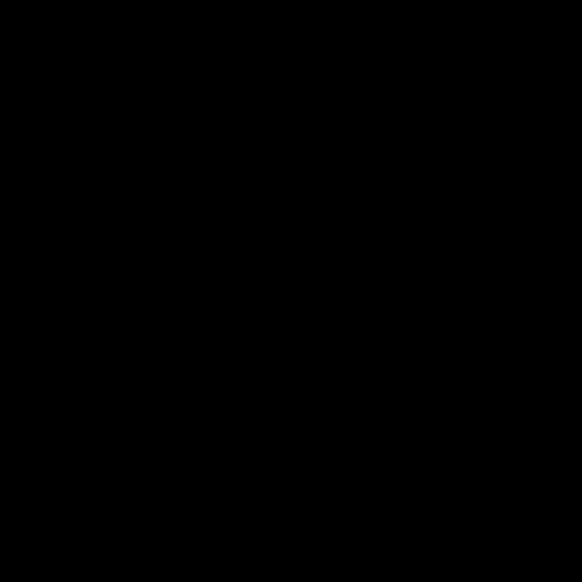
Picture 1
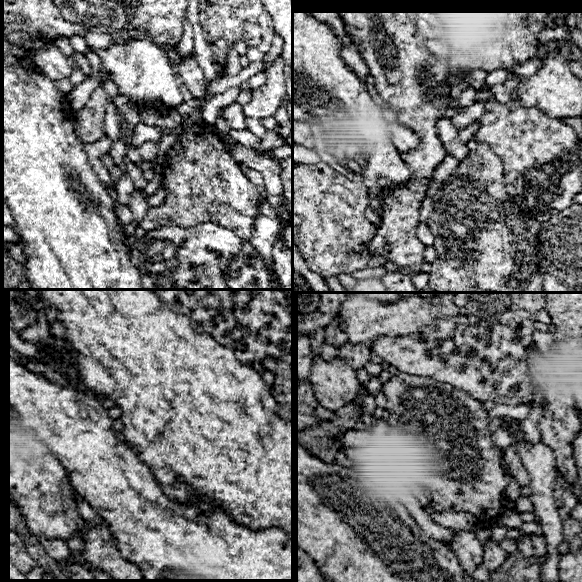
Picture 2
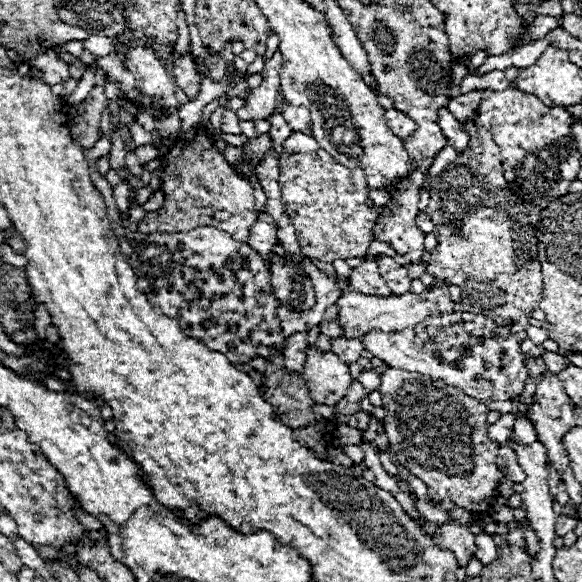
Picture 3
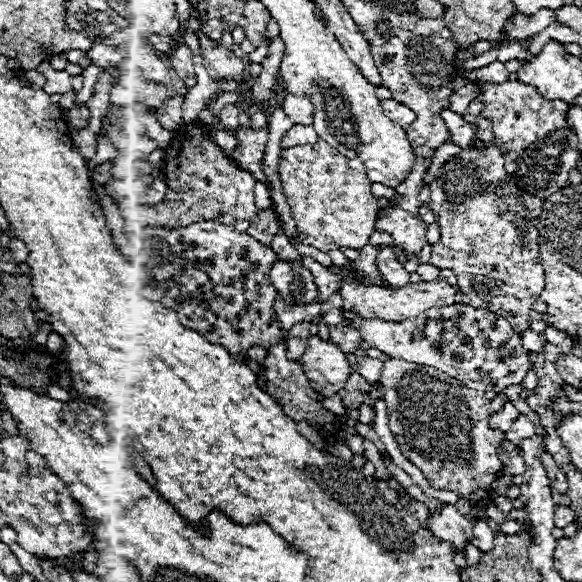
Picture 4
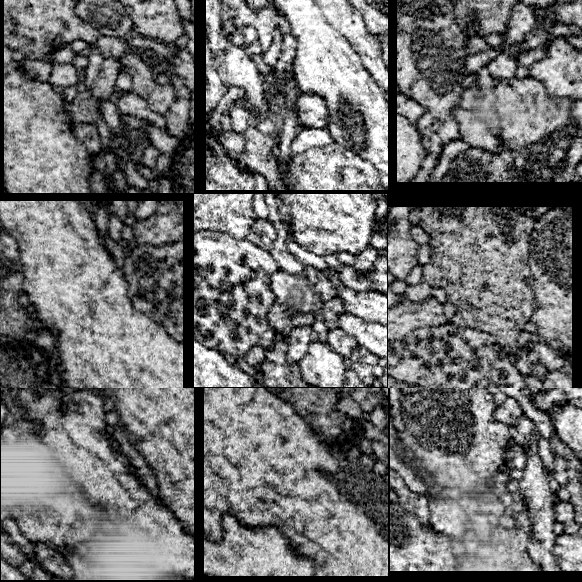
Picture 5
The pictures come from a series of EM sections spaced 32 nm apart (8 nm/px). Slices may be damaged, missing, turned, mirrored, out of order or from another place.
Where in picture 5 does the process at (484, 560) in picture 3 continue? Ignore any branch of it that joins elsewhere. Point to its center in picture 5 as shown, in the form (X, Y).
(480, 524)

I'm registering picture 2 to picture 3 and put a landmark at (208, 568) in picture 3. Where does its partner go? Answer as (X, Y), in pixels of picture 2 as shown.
(218, 565)

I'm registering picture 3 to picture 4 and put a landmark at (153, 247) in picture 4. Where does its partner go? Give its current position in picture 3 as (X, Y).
(155, 255)

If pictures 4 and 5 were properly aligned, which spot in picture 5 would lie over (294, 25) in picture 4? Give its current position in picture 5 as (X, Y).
(305, 28)

